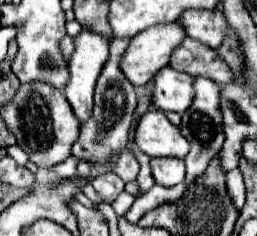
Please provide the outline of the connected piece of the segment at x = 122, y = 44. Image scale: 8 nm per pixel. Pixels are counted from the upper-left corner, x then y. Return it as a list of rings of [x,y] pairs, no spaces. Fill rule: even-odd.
[[[112,39],[110,41],[110,59],[108,59],[102,75],[98,77],[98,83],[96,83],[92,117],[82,125],[80,137],[72,145],[72,155],[78,161],[82,161],[82,159],[88,161],[92,167],[108,165],[112,169],[112,173],[116,173],[122,181],[136,181],[138,171],[140,171],[140,163],[138,163],[136,155],[132,153],[130,139],[128,139],[134,111],[136,111],[136,89],[134,89],[134,85],[130,85],[130,81],[122,75],[122,71],[118,67],[118,59],[122,57],[122,51],[126,51],[128,43],[130,43],[128,39],[124,39],[124,41]],[[116,153],[118,153],[118,159],[112,161]]]

